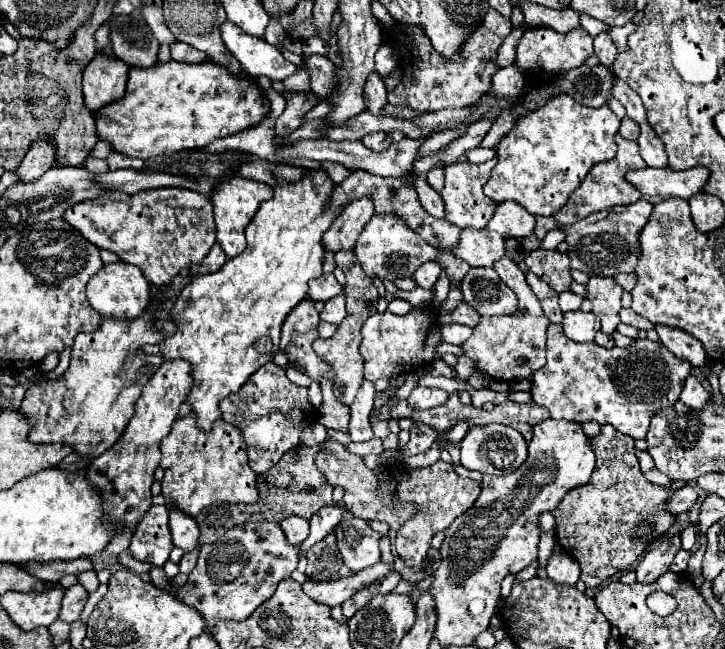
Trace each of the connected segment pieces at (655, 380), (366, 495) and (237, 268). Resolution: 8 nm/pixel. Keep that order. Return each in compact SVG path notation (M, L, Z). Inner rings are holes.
M549 325L547 363L531 375L531 395L537 405L549 409L551 419L609 423L623 435L645 439L649 419L679 399L689 373L691 365L683 359L675 359L661 343L635 339L633 345L625 349L603 349L595 343L569 341L559 325Z
M327 439L321 449L319 449L319 455L315 455L315 465L319 467L319 471L325 475L327 483L333 485L333 487L343 487L345 491L345 505L347 509L355 515L355 517L361 517L361 519L379 519L379 521L387 521L391 531L389 531L389 537L391 537L391 545L395 545L395 533L397 529L407 521L411 519L415 513L419 513L419 507L411 505L411 503L405 503L397 497L397 493L391 493L387 497L381 497L377 493L377 477L371 469L365 467L363 459L359 455L353 455L349 453L341 443L333 441L333 439Z
M311 171L307 179L299 179L299 183L277 183L273 189L273 199L265 201L259 211L255 213L253 221L245 229L247 247L241 255L229 259L217 273L207 273L193 277L191 283L183 289L177 305L175 305L175 319L177 319L177 333L167 337L157 345L147 345L145 351L153 355L163 355L163 359L187 359L193 365L193 379L195 385L187 395L187 401L193 405L197 413L197 427L209 431L213 421L221 417L219 401L227 395L239 391L239 387L255 373L261 365L269 363L273 355L279 351L279 335L281 325L291 313L291 309L307 297L307 281L313 277L321 277L323 271L323 257L325 247L321 243L323 233L331 227L331 223L341 215L341 209L329 209L327 203L331 201L335 183L329 179L325 171ZM269 339L269 347L263 349L261 341Z

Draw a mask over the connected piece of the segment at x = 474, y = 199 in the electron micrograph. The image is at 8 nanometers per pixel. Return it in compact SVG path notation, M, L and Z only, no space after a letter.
M497 157L475 165L475 163L453 163L445 167L445 187L441 189L441 197L445 203L445 219L457 227L475 227L475 229L485 229L491 215L495 213L497 203L491 203L491 199L487 199L483 195L483 183L487 183L491 169L495 167Z

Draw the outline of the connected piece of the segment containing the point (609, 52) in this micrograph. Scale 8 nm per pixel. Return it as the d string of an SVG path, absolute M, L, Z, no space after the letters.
M599 33L595 37L595 55L597 55L599 63L605 67L611 67L611 63L615 61L617 49L615 49L615 45L607 33Z

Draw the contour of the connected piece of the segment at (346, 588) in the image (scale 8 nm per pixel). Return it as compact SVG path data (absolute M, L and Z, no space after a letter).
M379 561L377 565L355 573L347 579L337 579L337 581L323 581L323 583L315 583L315 581L305 581L301 587L303 591L317 603L327 605L327 607L335 607L335 605L343 605L347 599L351 599L357 591L365 589L367 585L375 583L379 577L385 577L389 573L389 565Z

